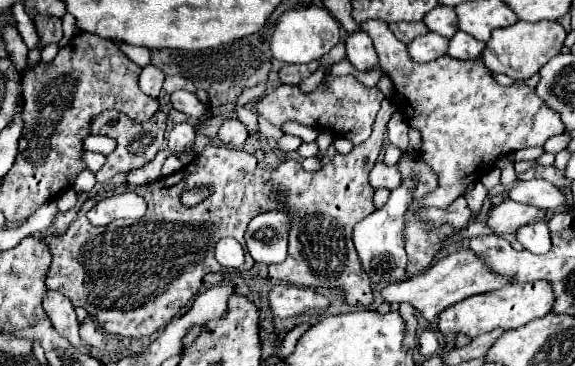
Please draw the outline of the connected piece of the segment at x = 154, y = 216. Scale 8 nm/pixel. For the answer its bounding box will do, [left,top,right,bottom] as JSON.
[46,99,394,335]

